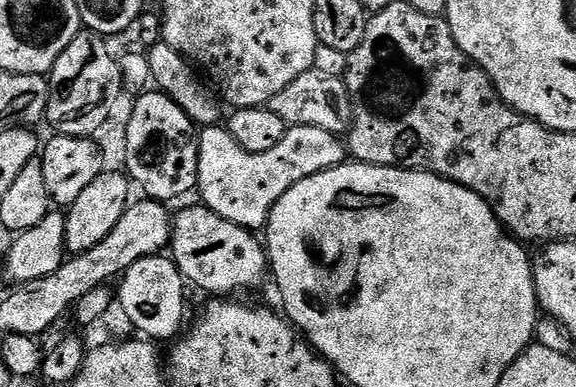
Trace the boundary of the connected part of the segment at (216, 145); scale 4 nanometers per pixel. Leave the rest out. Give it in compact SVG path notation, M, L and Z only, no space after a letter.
M204 126L198 131L199 136L199 184L197 194L200 194L202 205L208 206L213 213L229 220L246 230L259 232L264 229L271 215L275 202L293 188L301 180L313 176L317 172L327 170L331 166L342 166L348 161L349 151L344 139L333 132L325 132L325 128L309 128L308 126L293 126L287 135L277 144L277 148L269 148L269 152L249 152L233 140L230 129L218 126Z

